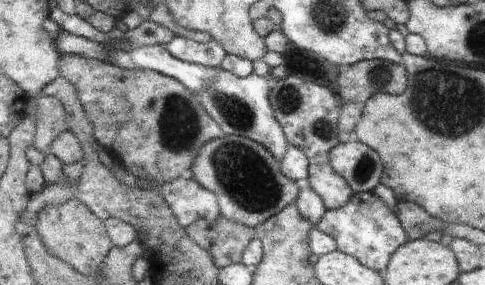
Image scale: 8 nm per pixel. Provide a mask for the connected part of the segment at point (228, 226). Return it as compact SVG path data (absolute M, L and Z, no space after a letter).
M223 217L215 222L194 221L186 230L214 258L219 269L241 262L242 253L256 235L254 228Z

